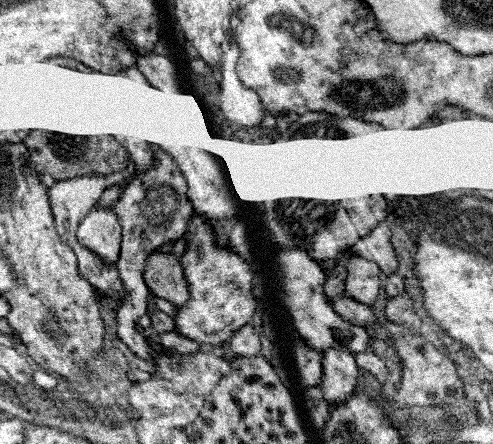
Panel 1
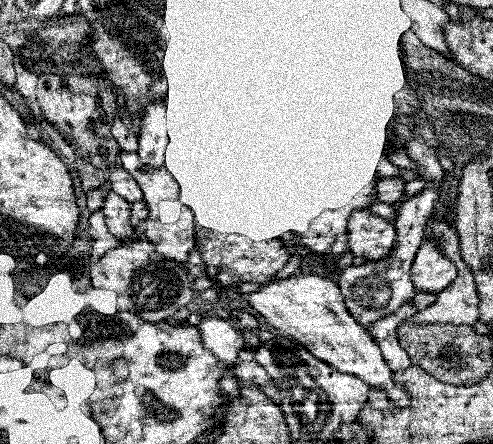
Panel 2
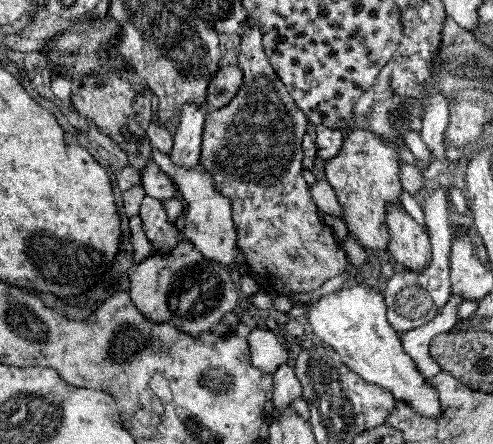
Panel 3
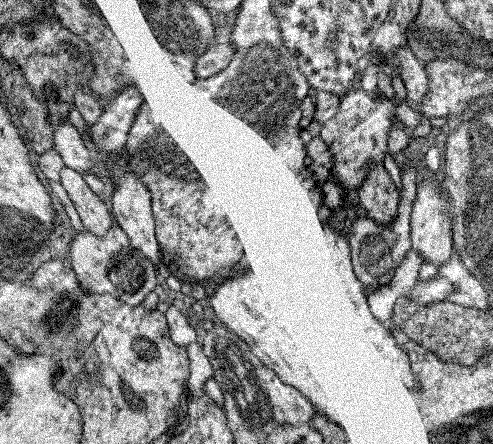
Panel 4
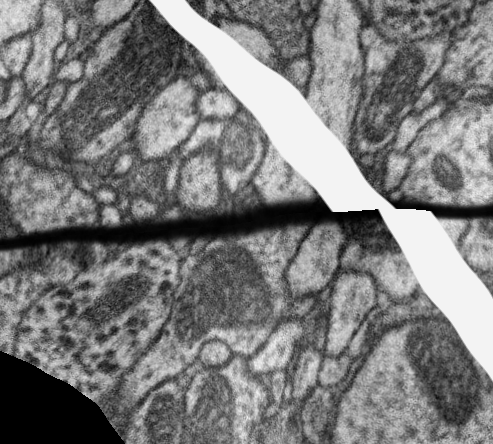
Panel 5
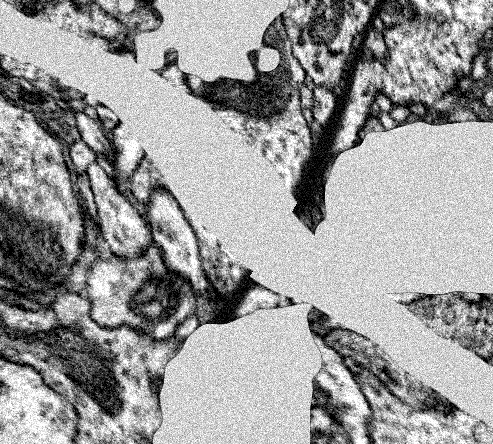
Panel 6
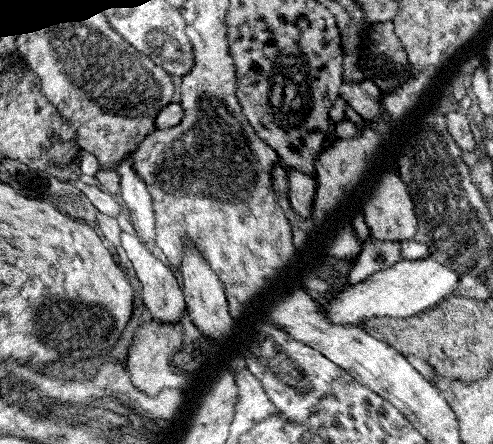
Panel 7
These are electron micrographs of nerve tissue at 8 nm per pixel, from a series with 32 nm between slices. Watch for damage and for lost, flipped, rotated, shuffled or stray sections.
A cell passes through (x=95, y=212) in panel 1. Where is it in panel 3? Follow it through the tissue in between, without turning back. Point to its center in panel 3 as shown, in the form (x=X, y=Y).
(x=472, y=281)

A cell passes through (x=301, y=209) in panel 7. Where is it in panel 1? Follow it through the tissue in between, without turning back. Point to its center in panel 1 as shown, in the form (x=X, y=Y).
(x=244, y=342)

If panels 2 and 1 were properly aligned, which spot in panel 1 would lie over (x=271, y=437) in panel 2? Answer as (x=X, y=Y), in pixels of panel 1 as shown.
(x=191, y=4)

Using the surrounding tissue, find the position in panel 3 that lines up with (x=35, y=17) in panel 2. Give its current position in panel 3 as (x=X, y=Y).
(x=70, y=21)

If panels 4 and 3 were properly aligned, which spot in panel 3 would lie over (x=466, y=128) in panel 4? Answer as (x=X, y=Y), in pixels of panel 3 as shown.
(x=487, y=160)

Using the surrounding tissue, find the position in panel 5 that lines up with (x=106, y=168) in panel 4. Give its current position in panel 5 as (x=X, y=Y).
(x=298, y=323)

